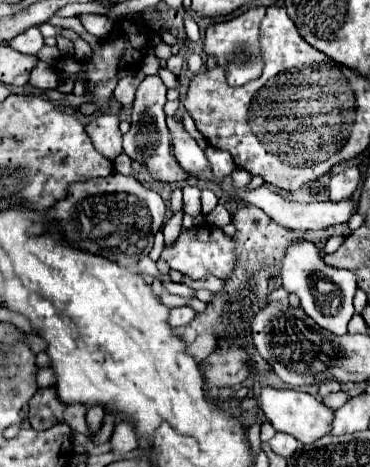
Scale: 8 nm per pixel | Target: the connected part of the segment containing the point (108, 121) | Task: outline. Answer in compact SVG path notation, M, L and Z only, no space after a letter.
M99 113L95 115L89 125L85 127L87 135L91 135L91 141L99 153L103 153L109 159L115 159L121 149L121 131L119 131L119 117L115 113Z

